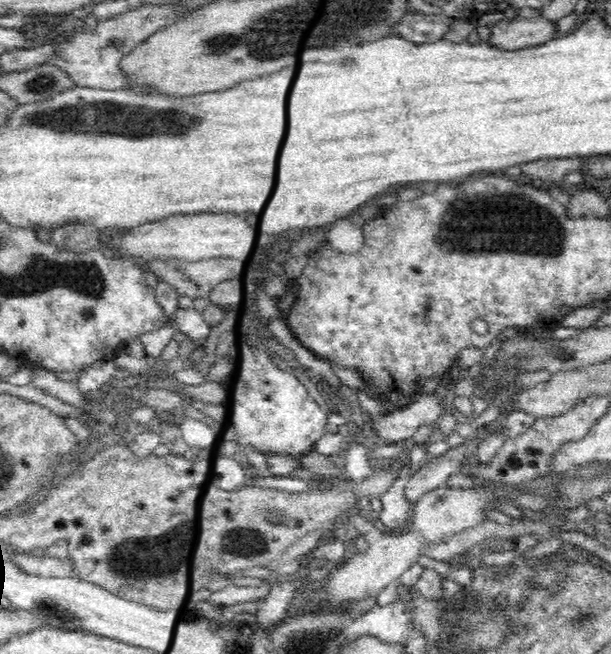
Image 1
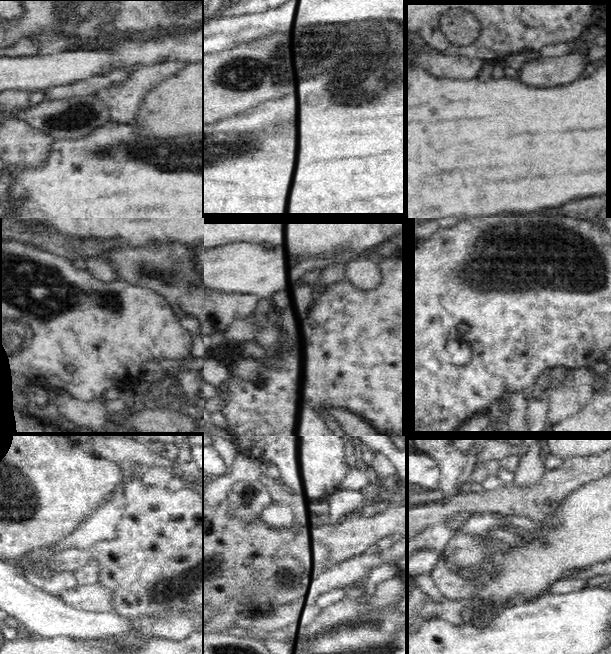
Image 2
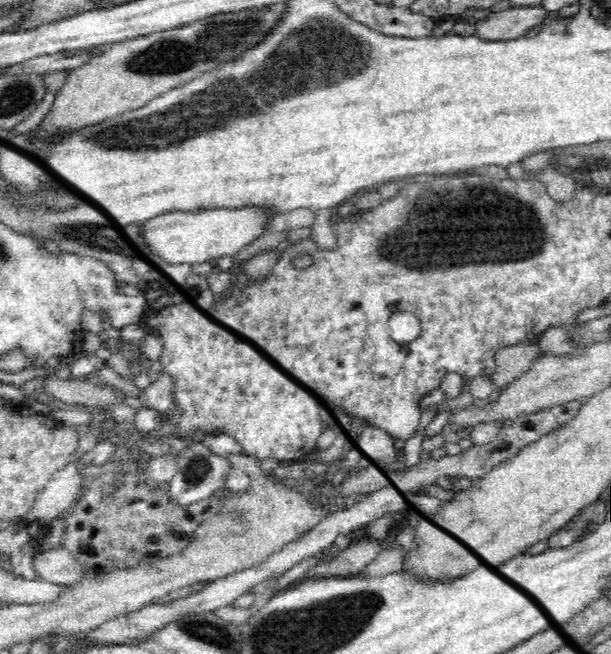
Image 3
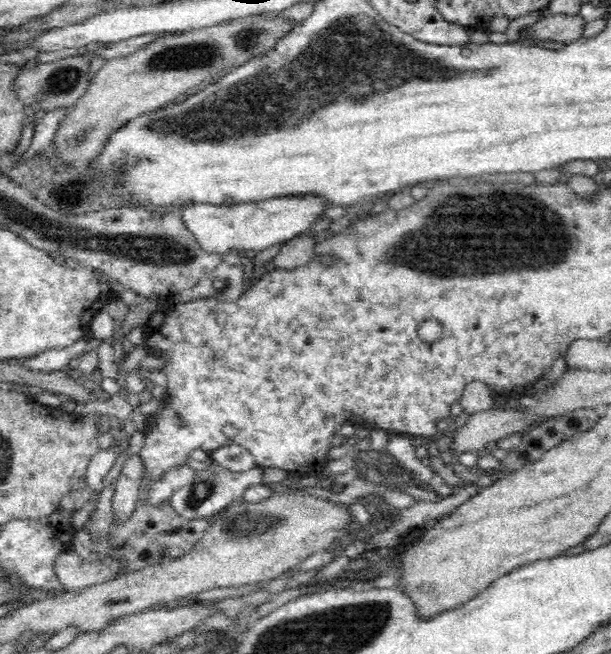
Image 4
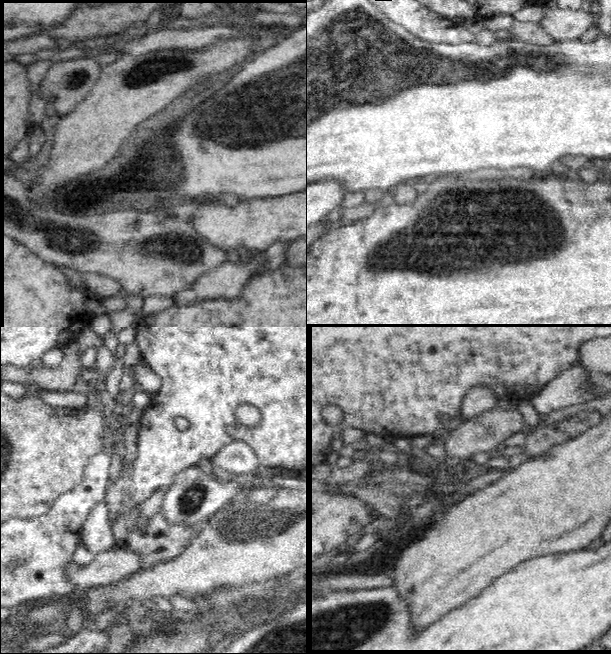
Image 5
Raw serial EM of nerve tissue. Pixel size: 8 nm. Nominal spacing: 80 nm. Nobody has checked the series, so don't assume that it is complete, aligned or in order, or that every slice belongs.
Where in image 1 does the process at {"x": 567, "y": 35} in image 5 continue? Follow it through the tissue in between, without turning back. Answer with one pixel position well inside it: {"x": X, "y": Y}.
{"x": 509, "y": 34}

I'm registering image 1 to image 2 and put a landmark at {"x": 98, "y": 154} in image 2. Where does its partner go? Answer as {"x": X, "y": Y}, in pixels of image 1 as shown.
{"x": 70, "y": 123}

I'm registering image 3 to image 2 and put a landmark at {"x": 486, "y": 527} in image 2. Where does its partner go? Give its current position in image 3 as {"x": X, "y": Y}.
{"x": 439, "y": 490}

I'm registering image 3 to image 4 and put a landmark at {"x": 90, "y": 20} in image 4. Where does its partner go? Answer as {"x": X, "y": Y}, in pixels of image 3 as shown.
{"x": 52, "y": 31}

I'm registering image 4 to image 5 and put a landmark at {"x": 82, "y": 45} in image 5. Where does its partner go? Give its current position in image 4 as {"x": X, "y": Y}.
{"x": 78, "y": 43}

